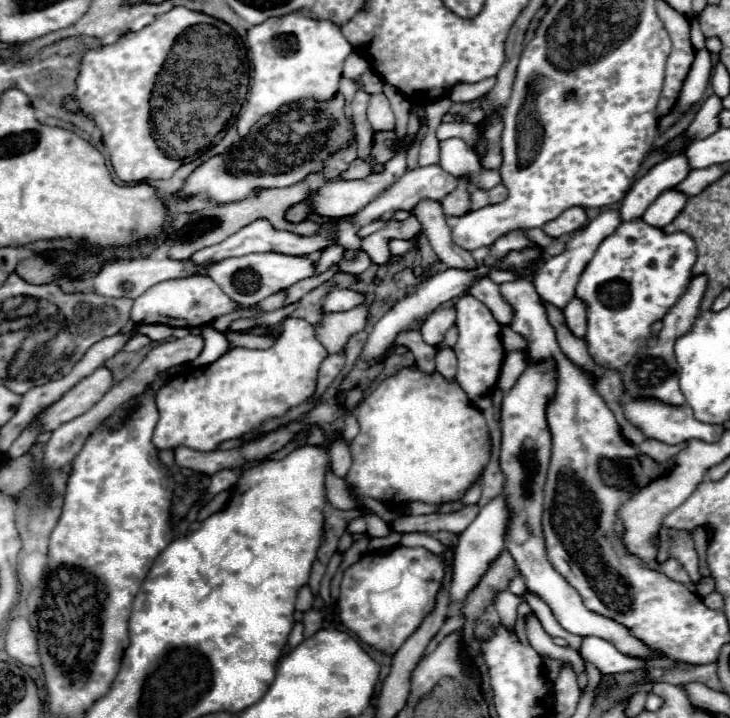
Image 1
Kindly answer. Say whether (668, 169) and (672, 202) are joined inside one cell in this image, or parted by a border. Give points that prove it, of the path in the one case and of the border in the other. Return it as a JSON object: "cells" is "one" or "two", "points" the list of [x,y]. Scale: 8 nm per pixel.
{"cells":"two","points":[[642,218],[647,208],[650,208],[651,204],[654,204],[660,195],[663,195],[663,192],[675,189]]}

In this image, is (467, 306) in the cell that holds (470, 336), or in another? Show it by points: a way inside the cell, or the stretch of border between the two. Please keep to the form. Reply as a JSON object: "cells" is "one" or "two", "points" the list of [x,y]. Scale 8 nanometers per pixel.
{"cells":"one","points":[[474,331]]}

